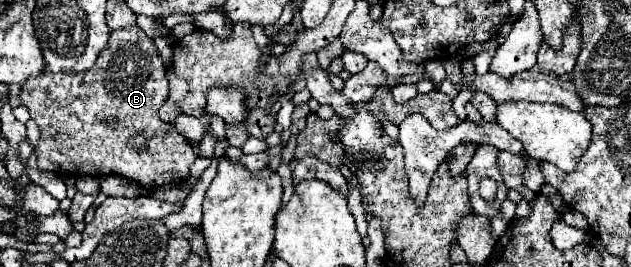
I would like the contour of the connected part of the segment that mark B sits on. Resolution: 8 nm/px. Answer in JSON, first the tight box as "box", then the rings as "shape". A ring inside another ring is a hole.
{"box":[21,26,197,188],"shape":[[[129,26],[129,28],[121,28],[121,30],[111,32],[111,42],[107,44],[107,50],[103,50],[103,54],[99,56],[99,62],[91,70],[81,72],[81,74],[79,72],[75,72],[75,74],[73,72],[57,72],[57,74],[53,74],[51,70],[47,70],[39,78],[29,78],[23,84],[23,88],[21,88],[21,102],[29,110],[31,118],[41,128],[41,138],[39,138],[39,144],[37,144],[37,166],[39,166],[39,170],[47,170],[47,172],[53,172],[57,176],[95,176],[95,178],[105,178],[105,176],[111,176],[111,174],[119,174],[119,176],[127,176],[127,178],[139,182],[145,188],[159,188],[163,184],[179,184],[179,182],[187,180],[189,178],[189,166],[197,158],[193,148],[191,148],[191,144],[187,142],[187,138],[183,134],[179,134],[173,124],[167,124],[167,122],[163,122],[159,118],[159,108],[163,106],[165,100],[167,100],[165,64],[163,64],[163,60],[159,56],[159,50],[153,44],[153,40],[143,30],[139,30],[139,26]],[[105,120],[115,120],[117,126],[107,126]],[[137,131],[144,135],[147,142],[147,150],[139,152],[132,146],[129,146],[129,138]]]}

